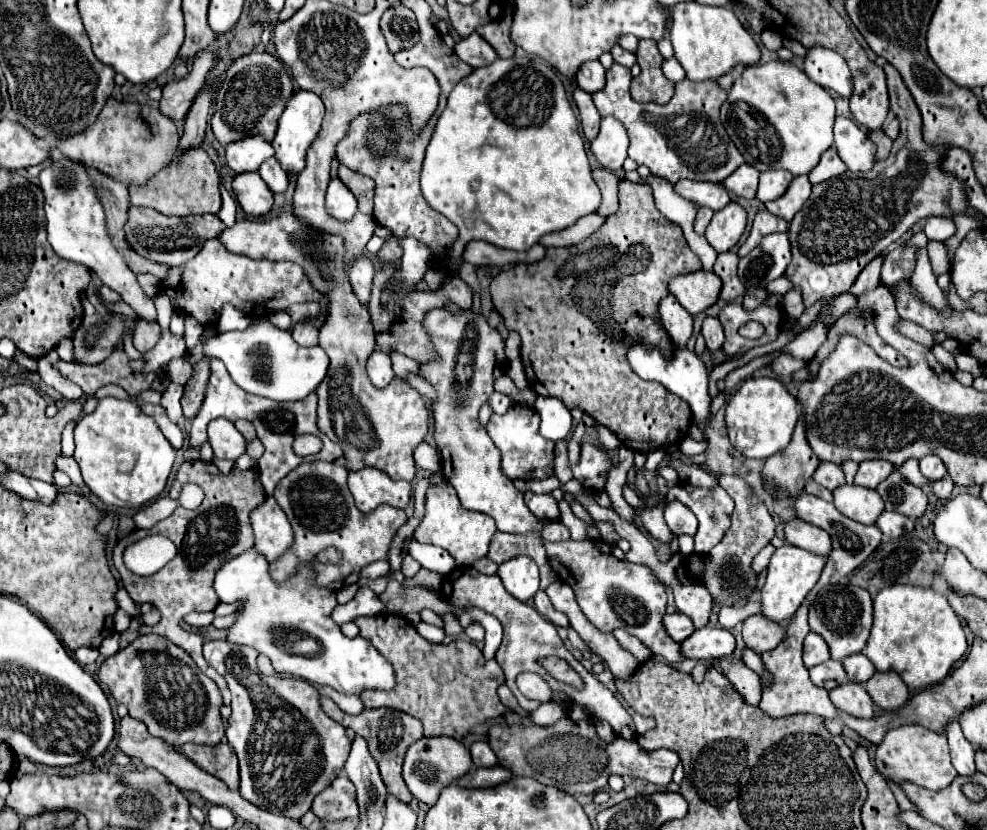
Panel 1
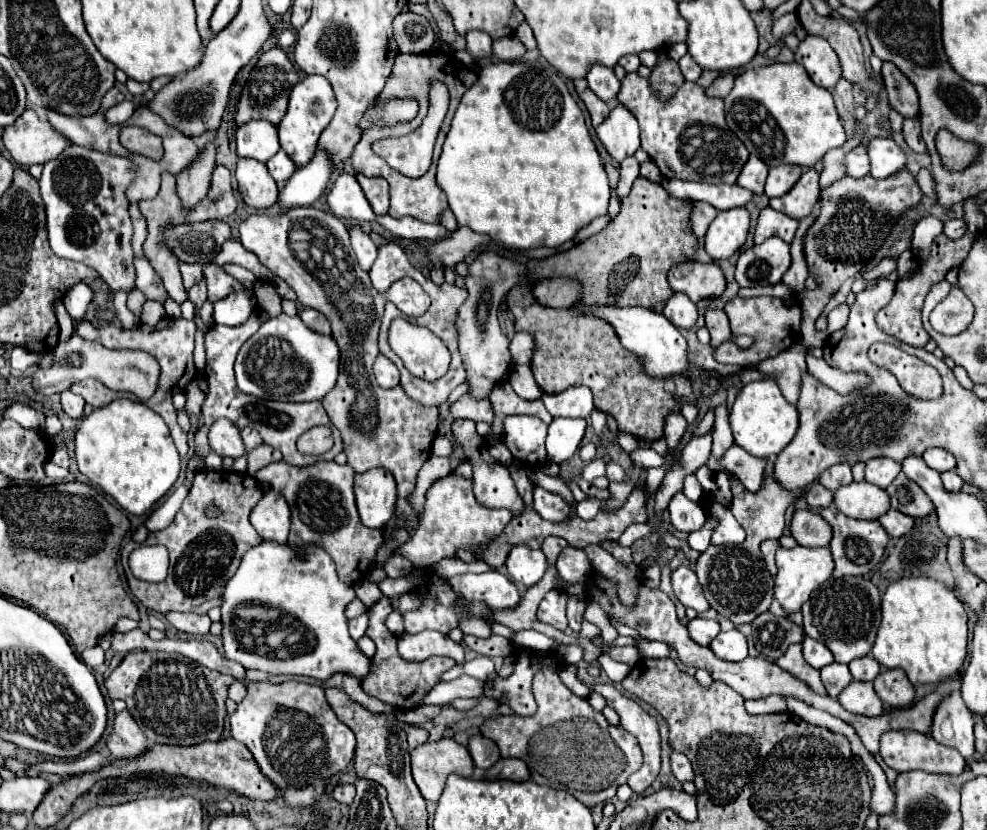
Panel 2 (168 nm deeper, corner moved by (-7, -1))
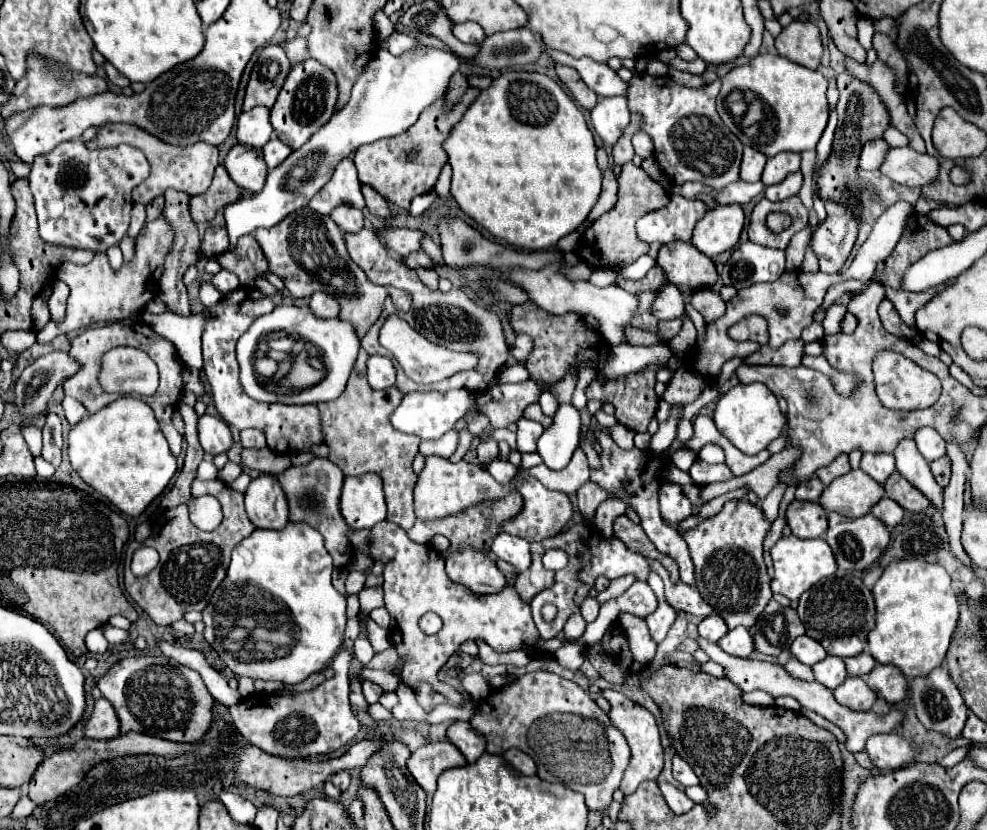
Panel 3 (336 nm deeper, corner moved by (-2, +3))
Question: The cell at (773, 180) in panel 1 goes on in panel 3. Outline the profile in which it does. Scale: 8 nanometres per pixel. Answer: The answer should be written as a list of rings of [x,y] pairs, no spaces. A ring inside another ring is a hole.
[[[785,151],[785,153],[779,153],[771,159],[767,159],[767,165],[765,165],[765,171],[763,171],[765,187],[781,183],[789,173],[799,171],[799,165],[801,165],[801,155],[791,153],[791,151]]]

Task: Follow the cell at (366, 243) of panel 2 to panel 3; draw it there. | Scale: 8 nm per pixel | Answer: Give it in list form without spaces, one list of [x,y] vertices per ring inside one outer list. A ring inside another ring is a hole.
[[[339,205],[331,211],[331,219],[343,231],[359,231],[363,227],[363,213],[351,205]]]

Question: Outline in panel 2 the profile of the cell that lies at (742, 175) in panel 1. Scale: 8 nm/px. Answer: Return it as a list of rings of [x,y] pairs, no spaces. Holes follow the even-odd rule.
[[[750,155],[750,159],[746,161],[746,165],[738,177],[738,185],[756,195],[762,195],[766,175],[768,175],[768,167],[756,155]]]

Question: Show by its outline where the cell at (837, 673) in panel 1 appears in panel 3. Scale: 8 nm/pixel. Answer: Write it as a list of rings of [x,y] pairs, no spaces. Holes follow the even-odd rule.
[[[827,655],[823,661],[815,663],[811,669],[813,669],[815,681],[819,681],[821,685],[825,685],[827,689],[839,687],[845,681],[845,677],[847,677],[843,659],[837,659],[833,655]]]

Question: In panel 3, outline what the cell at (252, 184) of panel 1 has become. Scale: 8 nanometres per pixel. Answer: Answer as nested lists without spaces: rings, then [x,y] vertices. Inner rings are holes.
[[[237,143],[225,157],[225,169],[247,193],[257,193],[265,185],[267,163],[259,149]]]

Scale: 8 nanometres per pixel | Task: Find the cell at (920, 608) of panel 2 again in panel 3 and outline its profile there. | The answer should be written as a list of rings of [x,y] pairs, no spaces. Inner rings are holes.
[[[899,559],[885,567],[881,579],[873,587],[877,625],[869,631],[869,653],[881,665],[895,665],[905,677],[929,675],[945,659],[959,619],[957,593],[951,589],[951,579],[941,565]]]

